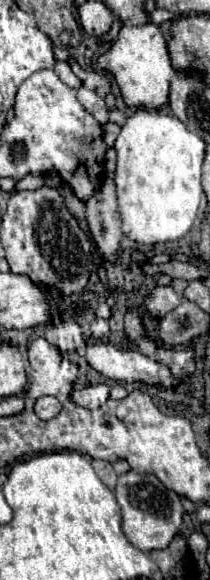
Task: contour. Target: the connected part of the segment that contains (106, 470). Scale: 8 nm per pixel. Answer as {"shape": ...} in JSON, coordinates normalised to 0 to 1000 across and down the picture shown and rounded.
{"shape":[[[443,793],[443,807],[471,817],[471,824],[538,845],[548,834],[557,834],[557,817],[548,817],[538,803],[519,797],[500,797],[500,793]]]}

